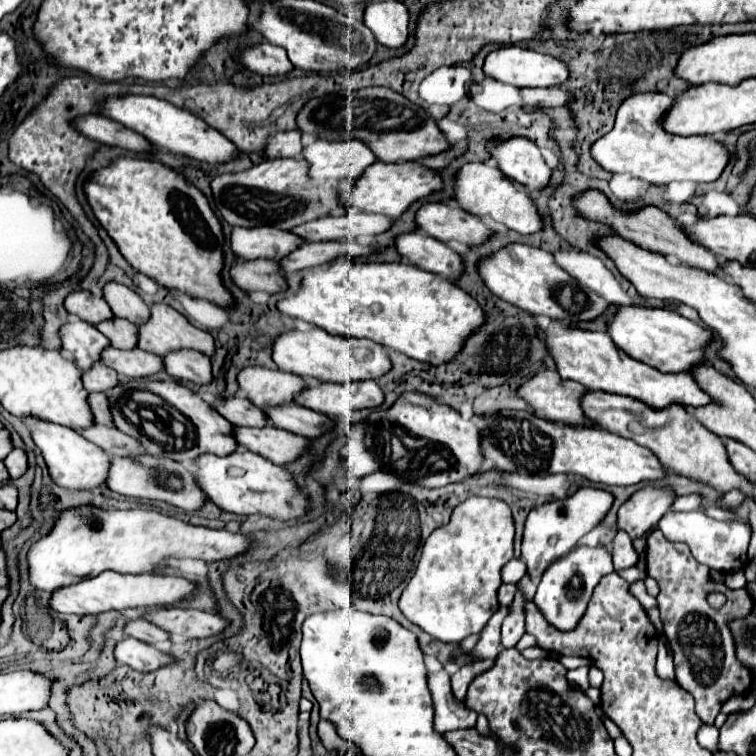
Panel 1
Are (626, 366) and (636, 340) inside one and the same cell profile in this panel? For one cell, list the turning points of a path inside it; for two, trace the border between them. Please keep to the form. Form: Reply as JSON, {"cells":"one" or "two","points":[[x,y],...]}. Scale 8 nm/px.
{"cells":"two","points":[[607,332],[609,337],[615,342],[615,345],[627,353],[629,357],[651,365],[652,368],[659,369],[660,372],[691,372]]}

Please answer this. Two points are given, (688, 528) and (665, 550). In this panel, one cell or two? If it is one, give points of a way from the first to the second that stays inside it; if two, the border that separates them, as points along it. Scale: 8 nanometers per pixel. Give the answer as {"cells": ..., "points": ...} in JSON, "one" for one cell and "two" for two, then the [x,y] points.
{"cells":"two","points":[[658,528],[669,541],[687,544],[692,556],[700,564],[706,565],[710,569]]}

